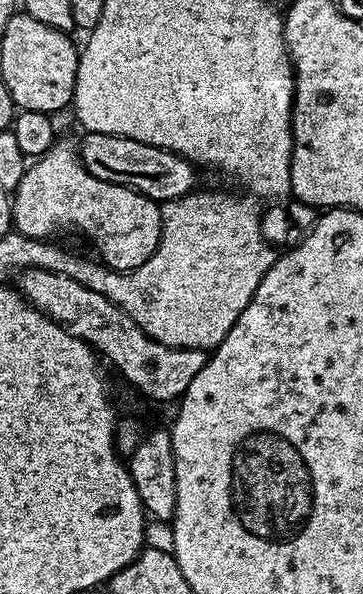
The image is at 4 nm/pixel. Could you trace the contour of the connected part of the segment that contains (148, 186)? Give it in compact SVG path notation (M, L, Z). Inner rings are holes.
M87 133L84 138L84 141L78 142L77 145L79 159L89 171L89 175L105 183L117 183L121 187L129 187L135 193L160 203L175 201L196 188L196 166L187 158L170 153L168 149L153 147L137 139L125 139L121 135Z

